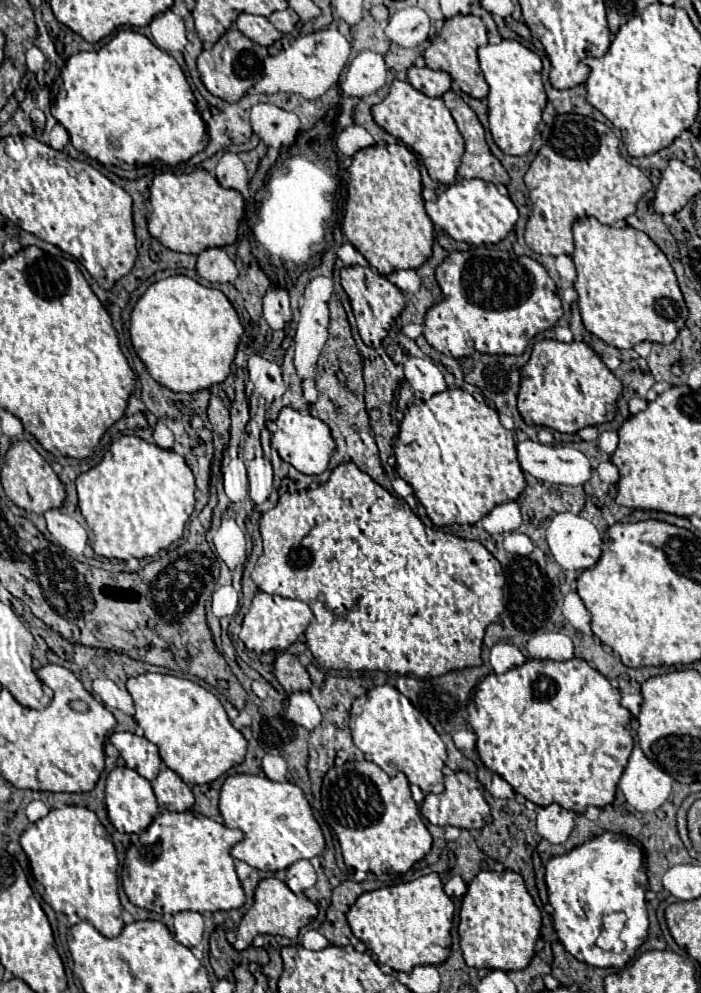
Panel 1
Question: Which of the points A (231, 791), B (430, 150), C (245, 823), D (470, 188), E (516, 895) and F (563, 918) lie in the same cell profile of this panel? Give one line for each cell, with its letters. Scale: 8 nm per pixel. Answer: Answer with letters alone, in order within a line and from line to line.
A C
B
D
E
F

